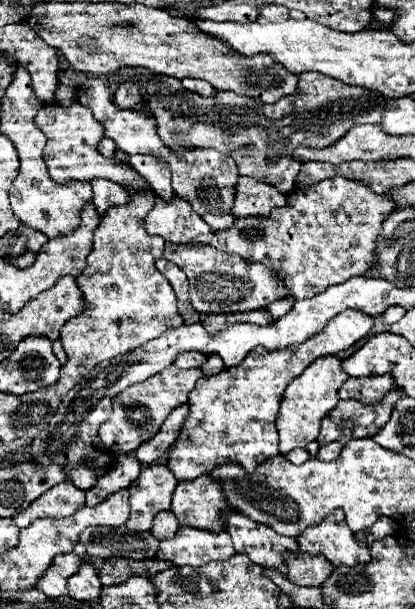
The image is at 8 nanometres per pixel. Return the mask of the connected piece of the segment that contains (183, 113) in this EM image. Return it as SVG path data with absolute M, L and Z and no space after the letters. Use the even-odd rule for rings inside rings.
M301 73L299 93L283 97L273 105L249 99L245 95L219 91L215 97L193 95L183 89L179 79L169 75L157 75L155 83L145 85L151 111L157 121L157 135L165 147L179 149L217 149L235 159L239 175L251 175L289 193L295 187L295 177L301 169L301 161L293 157L297 147L325 149L335 145L351 127L359 123L379 123L387 99L363 87L345 85L321 73ZM253 147L251 155L241 155L237 149Z

